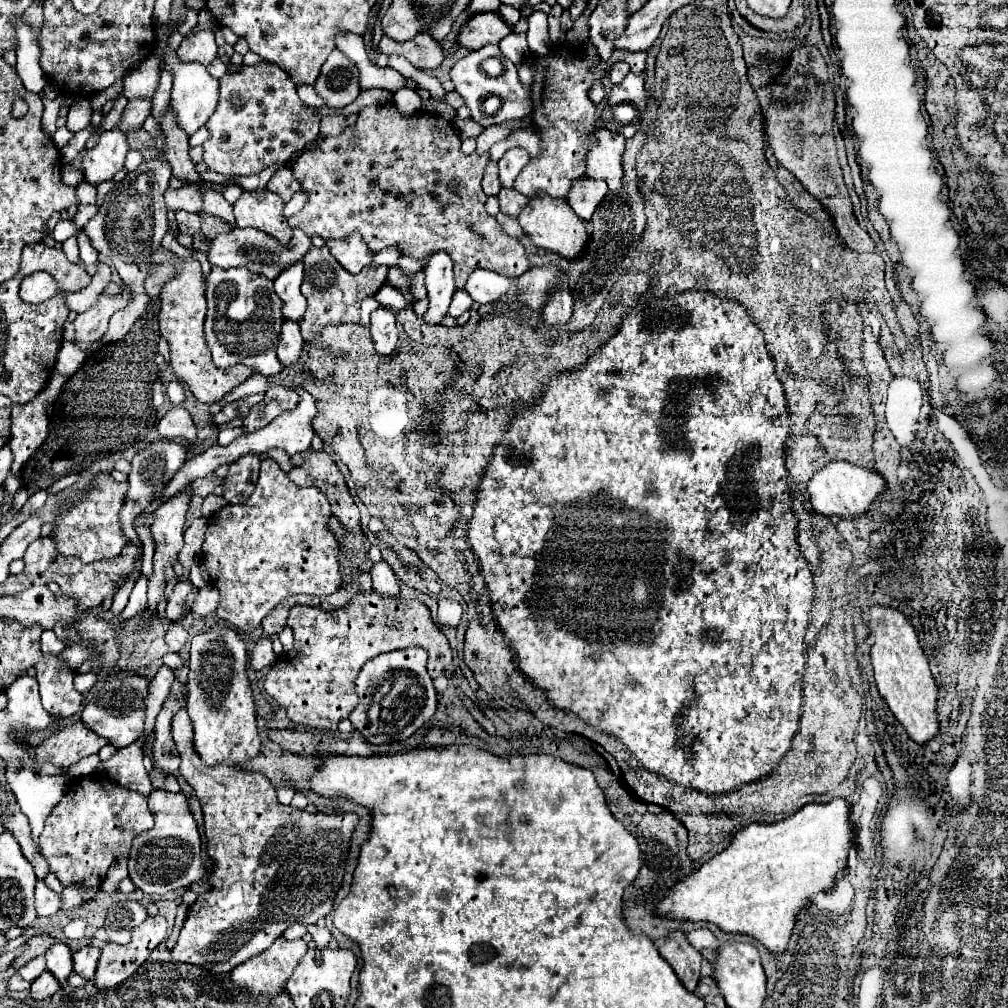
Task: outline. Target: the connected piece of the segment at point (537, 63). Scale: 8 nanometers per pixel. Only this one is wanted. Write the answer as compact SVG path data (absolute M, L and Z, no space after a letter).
M556 50L548 56L528 58L528 64L534 68L532 84L532 122L540 130L544 144L542 154L532 158L530 164L518 174L514 188L532 198L536 194L548 194L552 198L564 198L570 190L570 182L584 178L584 158L590 146L590 132L596 128L596 106L588 98L588 90L594 82L600 82L602 76L590 74L588 70L598 64L598 60L588 62L582 58L582 52L576 52L570 62L564 62Z

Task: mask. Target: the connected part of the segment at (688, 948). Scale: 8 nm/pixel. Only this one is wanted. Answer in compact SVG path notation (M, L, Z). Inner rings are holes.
M668 932L664 942L658 946L658 952L672 966L682 984L688 990L694 990L700 978L702 954L696 948L692 948L692 944L686 940L686 932Z

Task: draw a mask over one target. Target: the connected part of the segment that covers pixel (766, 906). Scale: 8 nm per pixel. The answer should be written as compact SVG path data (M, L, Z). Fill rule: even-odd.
M836 798L828 804L806 804L802 810L776 824L752 824L740 830L732 844L702 864L700 870L678 882L668 896L656 906L660 916L690 920L690 922L714 922L726 932L742 932L758 938L770 952L784 952L790 932L800 908L810 904L810 898L834 886L834 878L842 874L852 846L850 832L850 806L846 800Z

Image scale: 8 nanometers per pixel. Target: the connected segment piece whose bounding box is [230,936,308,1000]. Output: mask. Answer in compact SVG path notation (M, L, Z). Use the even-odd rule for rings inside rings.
M280 936L272 948L260 952L260 956L252 956L252 960L246 960L244 964L238 964L230 972L232 982L270 1000L280 994L284 982L290 978L306 950L308 944L304 940L286 940Z

